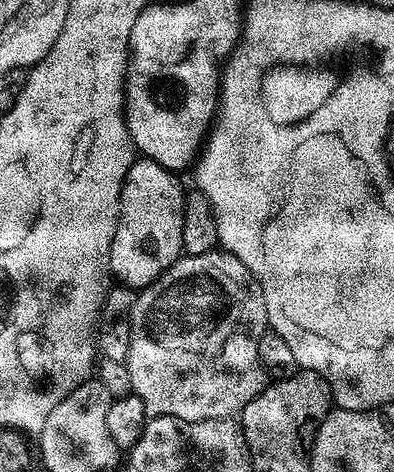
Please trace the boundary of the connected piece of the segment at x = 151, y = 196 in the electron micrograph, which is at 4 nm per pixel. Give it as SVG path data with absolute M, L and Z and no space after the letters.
M143 156L137 157L133 162L130 172L126 172L126 180L122 184L122 192L120 193L120 215L118 216L118 224L114 232L114 244L110 248L110 268L112 269L112 277L117 283L130 286L133 290L139 292L145 286L149 286L154 280L158 280L158 276L162 276L174 263L182 256L184 245L182 244L182 216L184 215L184 195L186 193L185 187L180 187L180 182L175 173L166 168L162 168L162 164L158 164L152 158L145 158Z

